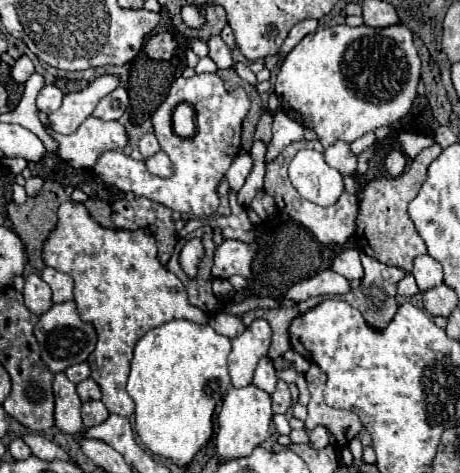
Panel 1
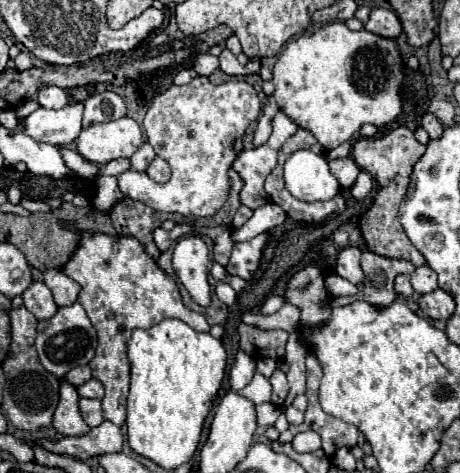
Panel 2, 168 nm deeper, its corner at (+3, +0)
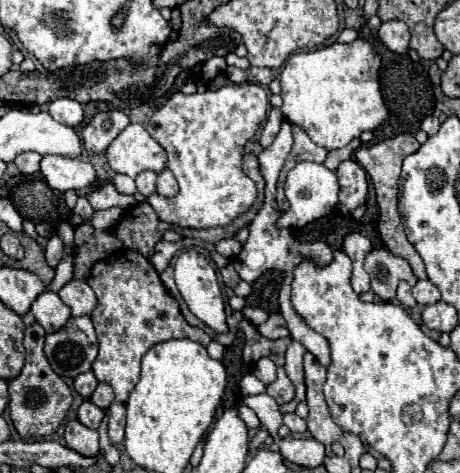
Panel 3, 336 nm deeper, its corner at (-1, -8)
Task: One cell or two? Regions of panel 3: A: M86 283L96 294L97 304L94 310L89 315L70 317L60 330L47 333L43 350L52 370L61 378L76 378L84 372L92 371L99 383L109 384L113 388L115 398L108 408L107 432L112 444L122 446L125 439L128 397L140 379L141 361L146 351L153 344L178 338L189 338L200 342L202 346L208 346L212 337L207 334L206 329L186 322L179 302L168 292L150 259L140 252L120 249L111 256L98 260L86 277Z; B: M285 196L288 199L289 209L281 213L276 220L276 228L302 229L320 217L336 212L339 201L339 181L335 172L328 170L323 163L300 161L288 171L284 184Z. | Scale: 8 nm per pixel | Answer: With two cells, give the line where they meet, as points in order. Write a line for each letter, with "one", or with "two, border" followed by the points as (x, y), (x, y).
A: two, border (89, 315), (98, 345), (97, 355), (91, 364), (91, 370)
B: one

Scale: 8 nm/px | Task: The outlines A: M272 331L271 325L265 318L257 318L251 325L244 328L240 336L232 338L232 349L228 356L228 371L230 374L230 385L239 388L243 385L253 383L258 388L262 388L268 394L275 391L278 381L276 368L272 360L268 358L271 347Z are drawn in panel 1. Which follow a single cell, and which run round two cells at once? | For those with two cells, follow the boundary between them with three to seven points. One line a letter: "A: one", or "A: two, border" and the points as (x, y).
A: two, border (267, 357), (264, 356), (257, 362), (252, 382)

